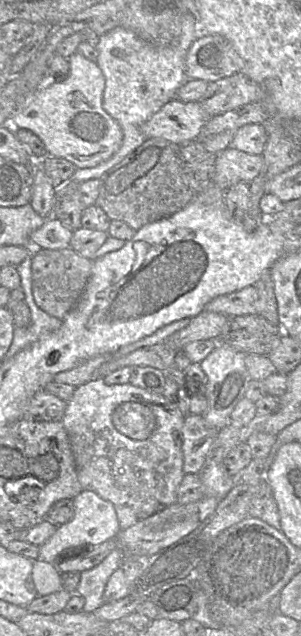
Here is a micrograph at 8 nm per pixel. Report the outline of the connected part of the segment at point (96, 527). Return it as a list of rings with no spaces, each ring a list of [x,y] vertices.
[[[82,490],[73,499],[74,517],[73,519],[59,527],[56,527],[52,536],[39,547],[38,560],[54,564],[56,558],[61,556],[67,549],[87,548],[98,546],[110,539],[113,539],[120,531],[120,525],[115,508],[112,503],[102,499],[92,491]]]

